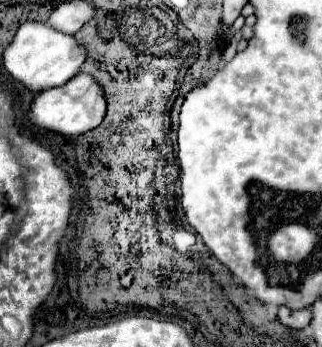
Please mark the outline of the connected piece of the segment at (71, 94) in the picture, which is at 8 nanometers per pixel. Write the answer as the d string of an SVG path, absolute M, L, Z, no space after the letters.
M77 74L63 86L49 88L49 90L43 90L41 94L37 94L29 106L29 122L37 130L55 132L65 138L75 138L75 136L85 134L101 124L101 120L105 118L105 106L107 104L103 98L103 90L93 80L93 76Z

